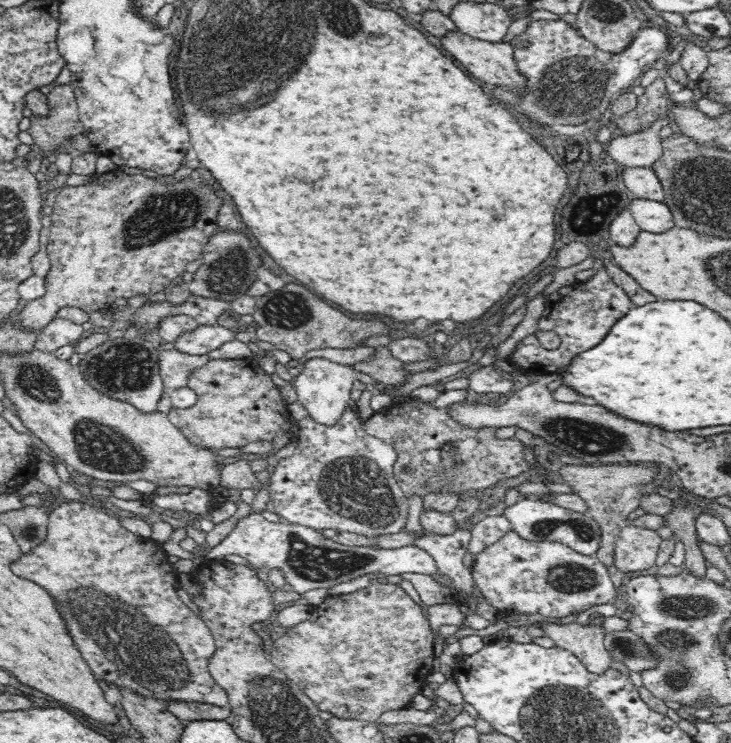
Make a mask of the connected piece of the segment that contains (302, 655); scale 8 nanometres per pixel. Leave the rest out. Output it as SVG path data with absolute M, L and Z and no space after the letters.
M374 578L366 587L348 594L327 596L322 603L310 609L310 618L289 628L286 633L276 635L268 657L285 676L294 682L320 711L325 711L341 719L375 721L378 723L380 715L389 711L399 711L410 707L415 696L421 694L426 686L427 677L432 672L434 659L434 633L430 628L428 617L422 613L420 604L416 603L398 584L388 583L382 578Z

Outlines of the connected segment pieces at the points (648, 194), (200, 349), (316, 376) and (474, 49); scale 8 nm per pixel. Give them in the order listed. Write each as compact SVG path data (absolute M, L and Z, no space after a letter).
M632 166L622 170L622 181L626 189L638 199L664 201L663 187L650 167Z
M200 325L194 332L186 332L184 336L180 336L174 346L176 350L186 354L207 354L210 350L216 350L234 339L234 332L225 327Z
M323 357L310 358L304 362L303 369L294 382L297 401L308 410L308 414L316 422L332 426L347 407L346 402L350 400L356 372L350 365L342 365Z
M446 30L438 38L442 48L454 56L454 59L458 60L462 66L466 66L466 70L475 78L488 82L488 84L510 89L513 92L516 90L522 92L526 88L526 79L520 75L516 61L514 61L512 43L476 39L460 32L460 30L454 32Z

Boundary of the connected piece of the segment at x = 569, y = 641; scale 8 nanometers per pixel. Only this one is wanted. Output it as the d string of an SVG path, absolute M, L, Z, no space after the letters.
M603 616L591 619L586 626L577 621L560 624L538 622L538 628L554 641L556 646L565 648L579 657L590 673L602 674L610 667L611 655L605 647Z

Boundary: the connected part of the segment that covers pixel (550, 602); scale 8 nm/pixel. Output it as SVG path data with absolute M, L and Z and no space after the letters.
M508 530L500 540L476 552L471 572L478 588L476 595L484 596L490 606L497 608L500 619L514 614L564 618L596 604L612 603L616 598L617 588L596 555L583 555L551 540L526 540L515 530Z

